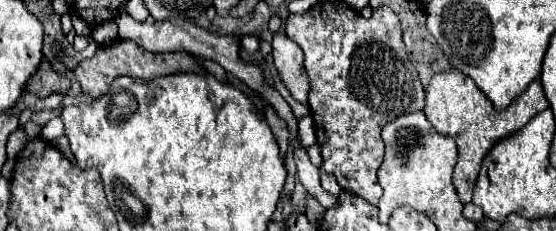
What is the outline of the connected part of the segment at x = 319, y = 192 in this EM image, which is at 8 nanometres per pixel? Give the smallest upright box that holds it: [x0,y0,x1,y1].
[294,148,338,210]

